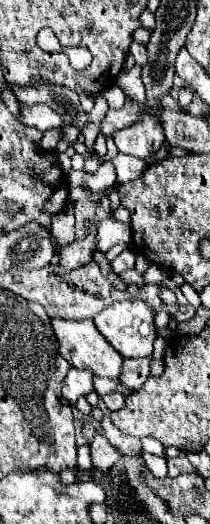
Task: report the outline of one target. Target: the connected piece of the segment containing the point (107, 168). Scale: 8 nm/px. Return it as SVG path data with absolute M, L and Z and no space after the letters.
M107 143L107 153L105 153L105 161L101 163L101 167L95 173L87 173L87 171L69 171L67 173L67 181L69 185L77 185L81 189L87 189L91 193L95 191L103 191L109 185L115 185L115 167L111 163L111 159L117 155L117 147L115 143Z

